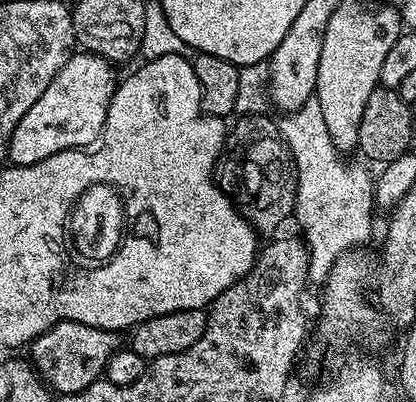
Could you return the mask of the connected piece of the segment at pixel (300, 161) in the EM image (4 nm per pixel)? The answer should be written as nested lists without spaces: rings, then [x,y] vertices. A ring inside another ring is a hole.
[[[316,97],[307,99],[297,110],[282,118],[278,121],[278,130],[292,152],[297,172],[293,218],[301,226],[309,248],[308,281],[319,286],[328,278],[339,256],[370,241],[370,220],[375,213],[375,182],[372,173],[341,159],[344,158],[342,151],[329,136]]]

